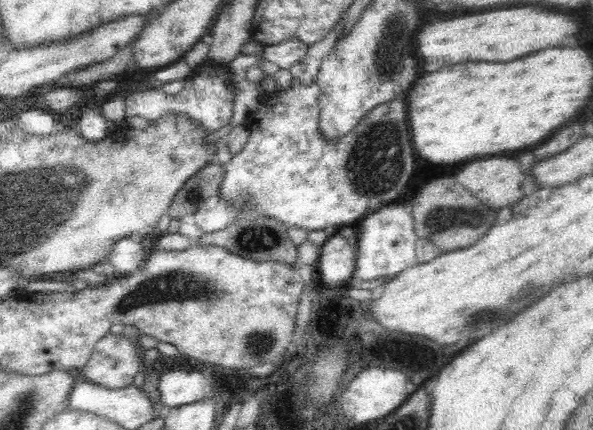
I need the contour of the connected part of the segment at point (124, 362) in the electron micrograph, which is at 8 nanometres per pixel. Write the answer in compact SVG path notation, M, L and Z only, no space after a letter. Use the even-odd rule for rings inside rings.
M107 333L95 343L93 353L82 369L83 378L99 387L123 389L133 384L142 360L135 344L129 339ZM115 359L117 363L113 363Z

